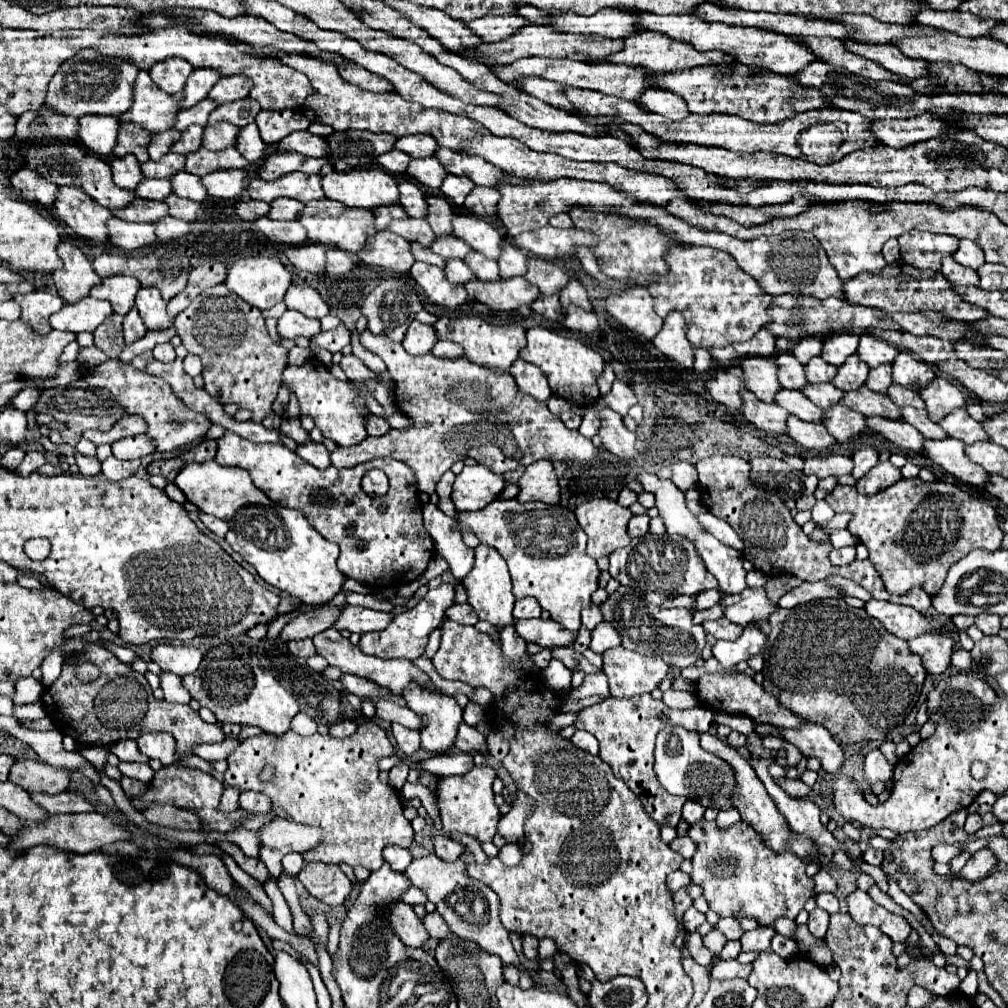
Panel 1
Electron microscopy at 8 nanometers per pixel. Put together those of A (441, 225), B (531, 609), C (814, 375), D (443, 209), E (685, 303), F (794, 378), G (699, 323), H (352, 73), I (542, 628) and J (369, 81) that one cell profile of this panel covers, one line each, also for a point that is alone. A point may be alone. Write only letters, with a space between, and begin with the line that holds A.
A D
B
C
E G
F
H J
I

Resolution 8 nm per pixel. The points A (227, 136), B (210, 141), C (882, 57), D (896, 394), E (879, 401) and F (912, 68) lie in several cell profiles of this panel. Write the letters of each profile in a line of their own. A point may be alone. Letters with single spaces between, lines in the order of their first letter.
A B
C F
D
E

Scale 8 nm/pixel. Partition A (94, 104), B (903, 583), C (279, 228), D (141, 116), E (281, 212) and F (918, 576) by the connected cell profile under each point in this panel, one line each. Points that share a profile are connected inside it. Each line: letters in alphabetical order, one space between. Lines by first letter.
A
B F
C
D
E

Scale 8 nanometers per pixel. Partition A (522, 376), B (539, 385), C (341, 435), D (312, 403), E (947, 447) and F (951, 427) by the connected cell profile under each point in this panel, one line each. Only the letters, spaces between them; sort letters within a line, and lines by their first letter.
A B
C D
E
F

